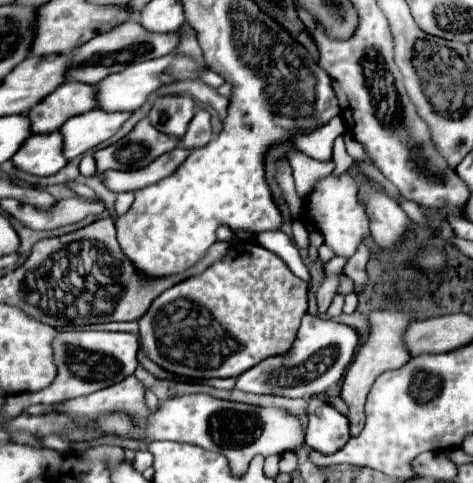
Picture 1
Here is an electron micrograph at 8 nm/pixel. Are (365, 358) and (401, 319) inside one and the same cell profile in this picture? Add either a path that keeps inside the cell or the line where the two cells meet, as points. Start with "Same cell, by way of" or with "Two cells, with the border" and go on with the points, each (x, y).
Same cell, by way of (385, 334)

